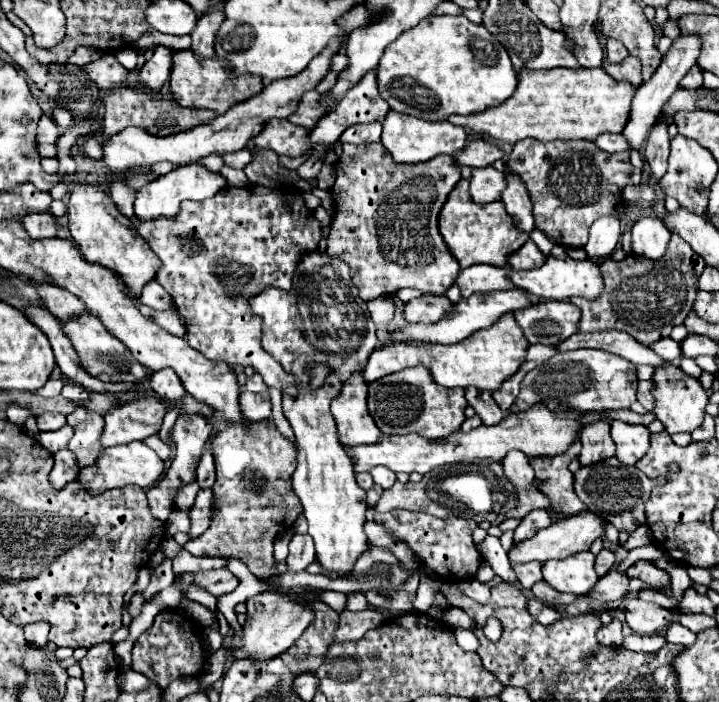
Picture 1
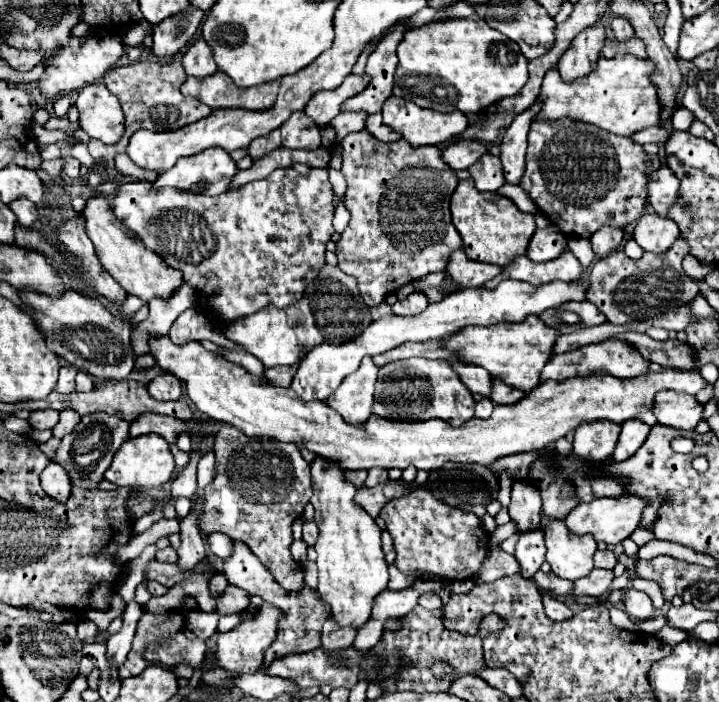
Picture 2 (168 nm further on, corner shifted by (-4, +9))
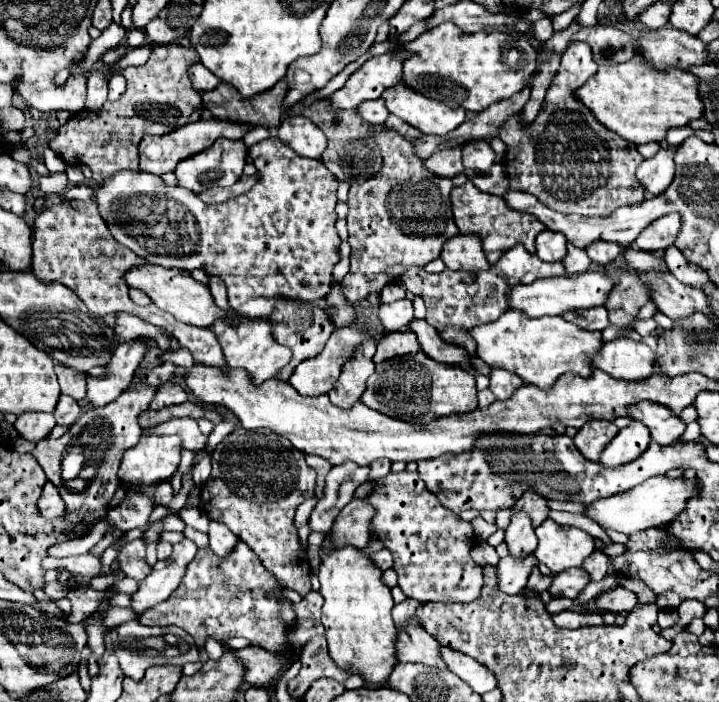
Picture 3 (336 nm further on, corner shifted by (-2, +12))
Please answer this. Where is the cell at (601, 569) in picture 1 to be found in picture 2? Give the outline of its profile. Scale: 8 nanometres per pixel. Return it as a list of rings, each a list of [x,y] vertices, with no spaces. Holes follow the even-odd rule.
[[[606,549],[606,551],[596,551],[596,555],[594,555],[594,565],[596,565],[596,567],[604,567],[604,569],[612,569],[612,567],[616,565],[616,557],[614,557],[614,553],[612,553],[610,549]]]

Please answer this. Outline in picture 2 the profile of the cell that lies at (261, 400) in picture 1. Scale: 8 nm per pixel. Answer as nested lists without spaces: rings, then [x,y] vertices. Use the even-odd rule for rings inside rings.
[[[286,367],[286,371],[264,371],[264,377],[268,379],[268,383],[276,383],[276,387],[290,387],[292,375],[296,373],[296,367]]]

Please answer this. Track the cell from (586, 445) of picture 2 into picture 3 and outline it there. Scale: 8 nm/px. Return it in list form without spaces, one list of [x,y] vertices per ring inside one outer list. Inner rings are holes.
[[[590,420],[578,430],[578,434],[574,436],[574,444],[584,458],[598,462],[604,446],[616,436],[616,432],[618,428],[608,420]]]

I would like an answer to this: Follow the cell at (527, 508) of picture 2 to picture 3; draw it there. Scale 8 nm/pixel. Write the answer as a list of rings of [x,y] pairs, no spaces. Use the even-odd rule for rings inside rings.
[[[526,514],[512,516],[512,522],[506,528],[504,542],[514,558],[524,558],[524,556],[534,554],[534,548],[538,542],[534,536],[534,528],[530,524],[530,518]]]

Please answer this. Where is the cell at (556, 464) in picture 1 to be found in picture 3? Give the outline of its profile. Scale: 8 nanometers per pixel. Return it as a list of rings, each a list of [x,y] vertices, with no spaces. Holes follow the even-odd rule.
[[[526,492],[514,506],[512,506],[512,514],[518,512],[526,512],[534,524],[534,528],[538,528],[546,518],[548,518],[548,506],[546,500],[534,492]]]

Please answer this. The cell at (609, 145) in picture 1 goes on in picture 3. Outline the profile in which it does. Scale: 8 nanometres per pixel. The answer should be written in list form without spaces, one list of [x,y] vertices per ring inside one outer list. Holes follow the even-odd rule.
[[[684,126],[684,128],[672,128],[672,130],[668,130],[666,140],[668,140],[668,144],[672,144],[674,148],[678,148],[678,146],[682,144],[682,140],[686,140],[686,138],[690,138],[690,136],[694,136],[694,130],[692,130],[690,126]]]

